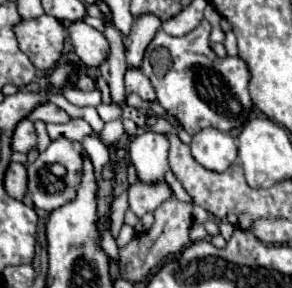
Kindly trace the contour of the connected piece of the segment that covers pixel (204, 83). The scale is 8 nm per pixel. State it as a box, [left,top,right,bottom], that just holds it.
[142,20,254,136]

